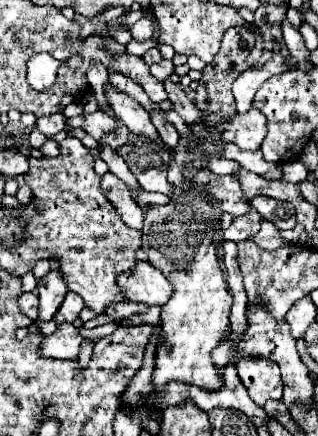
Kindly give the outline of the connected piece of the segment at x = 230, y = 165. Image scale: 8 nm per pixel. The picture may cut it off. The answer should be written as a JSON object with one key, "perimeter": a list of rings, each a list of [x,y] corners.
{"perimeter":[[[222,158],[210,160],[208,164],[210,164],[210,170],[212,170],[214,174],[218,174],[218,176],[224,176],[224,174],[230,174],[230,176],[232,176],[232,174],[240,168],[234,160],[226,160],[226,158],[224,158],[224,160],[222,160]]]}

